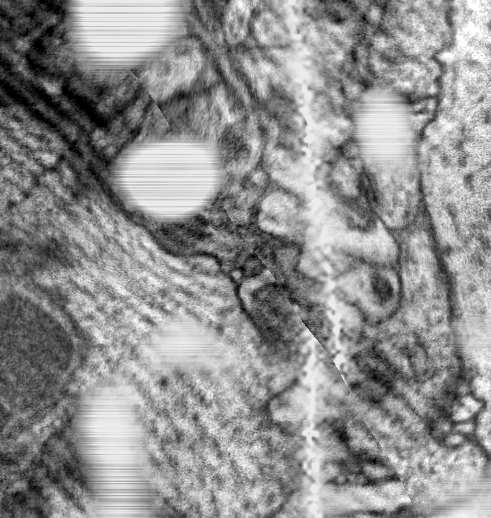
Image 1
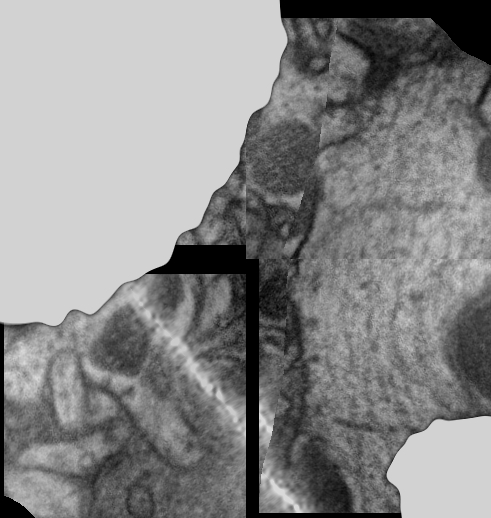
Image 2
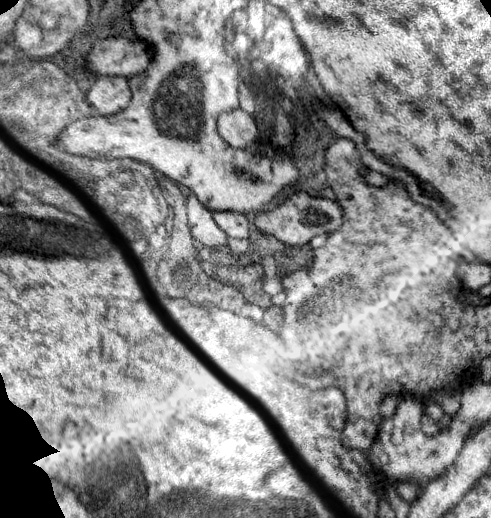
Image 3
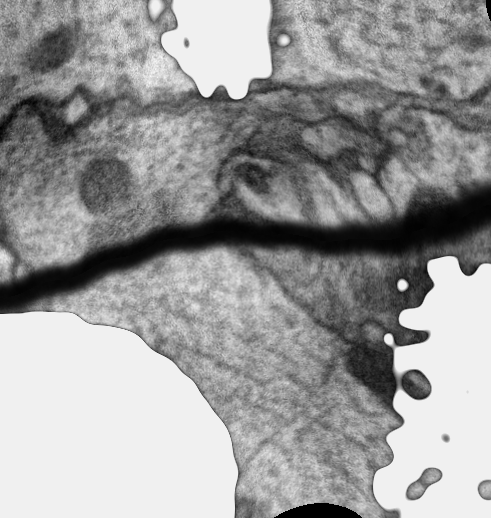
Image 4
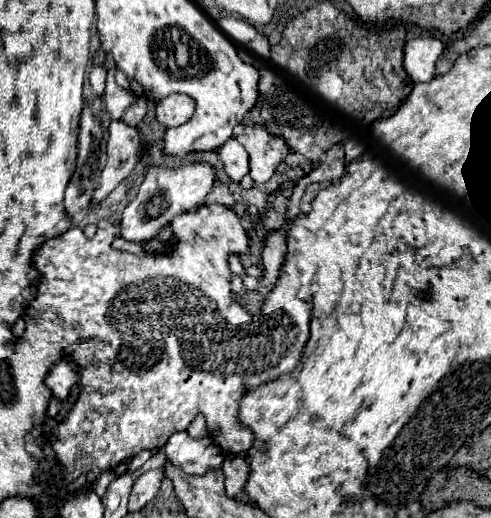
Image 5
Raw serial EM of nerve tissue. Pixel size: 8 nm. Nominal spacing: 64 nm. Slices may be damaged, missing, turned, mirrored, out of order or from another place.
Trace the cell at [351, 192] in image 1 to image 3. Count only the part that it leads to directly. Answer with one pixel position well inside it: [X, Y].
[237, 128]

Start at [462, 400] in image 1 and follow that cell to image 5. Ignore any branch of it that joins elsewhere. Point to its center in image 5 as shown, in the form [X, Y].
[65, 376]

